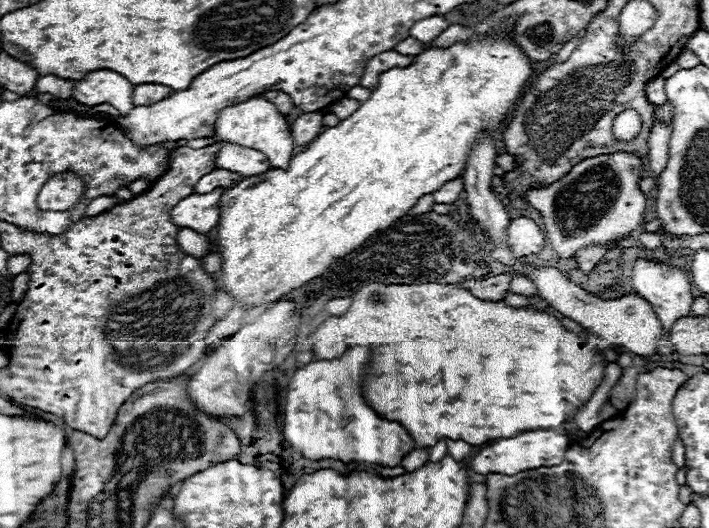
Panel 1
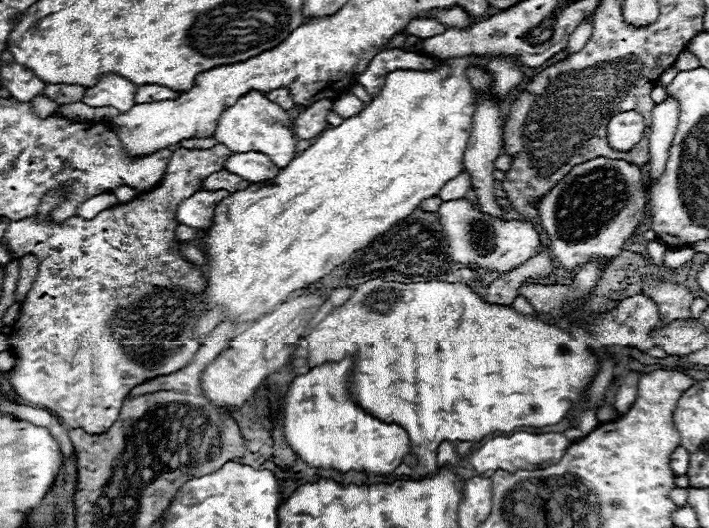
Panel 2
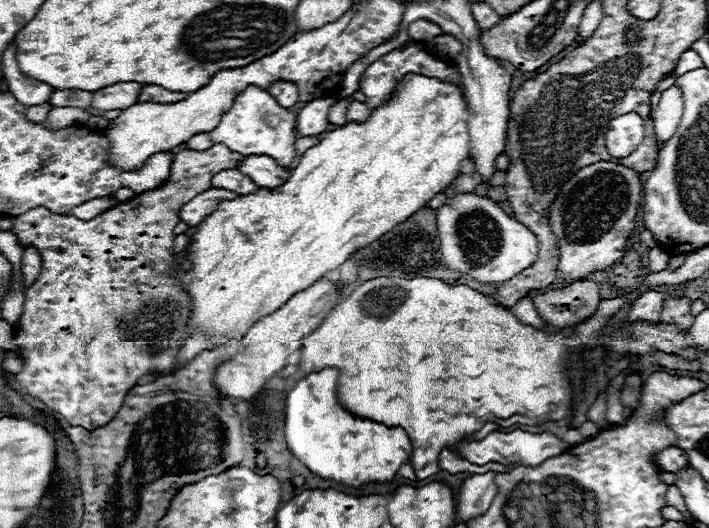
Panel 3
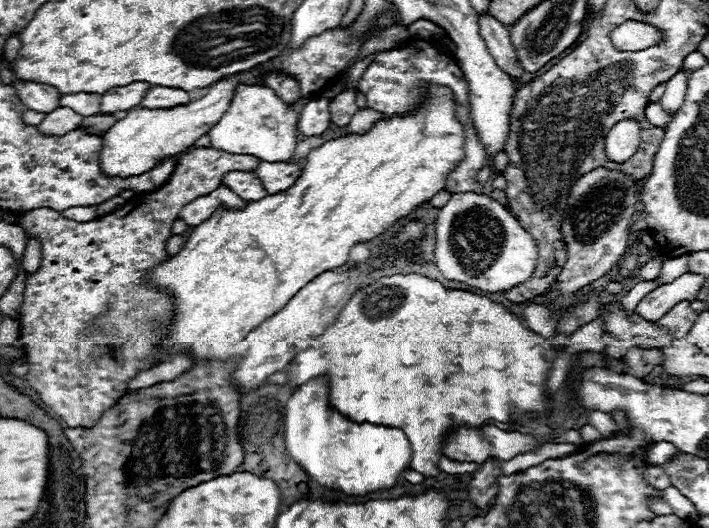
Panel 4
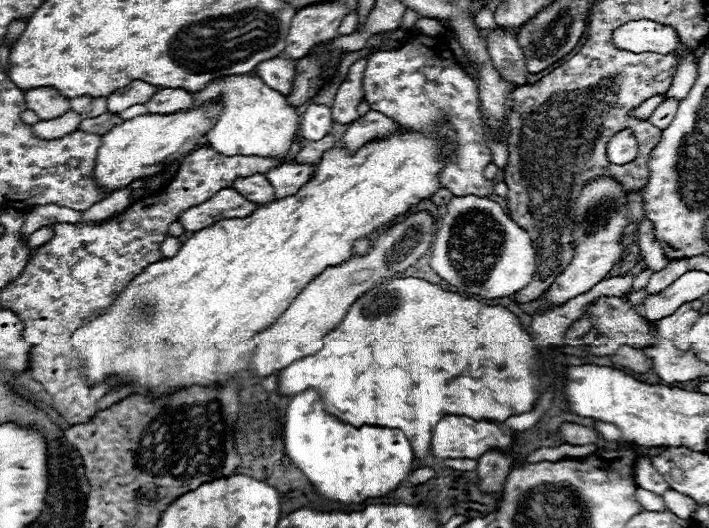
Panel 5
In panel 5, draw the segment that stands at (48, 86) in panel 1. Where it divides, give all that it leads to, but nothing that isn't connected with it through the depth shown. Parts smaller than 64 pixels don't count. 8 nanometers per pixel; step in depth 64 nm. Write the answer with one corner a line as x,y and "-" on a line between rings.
74,98
74,100
70,100
70,106
76,114
80,114
82,120
96,118
96,116
102,116
108,112
104,98

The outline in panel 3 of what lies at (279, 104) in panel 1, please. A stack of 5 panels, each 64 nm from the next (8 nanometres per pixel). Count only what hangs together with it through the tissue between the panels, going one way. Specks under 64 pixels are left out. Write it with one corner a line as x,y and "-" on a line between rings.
278,80
274,84
270,84
268,92
284,106
284,108
290,108
298,102
298,88
296,84
292,82
284,82
284,80

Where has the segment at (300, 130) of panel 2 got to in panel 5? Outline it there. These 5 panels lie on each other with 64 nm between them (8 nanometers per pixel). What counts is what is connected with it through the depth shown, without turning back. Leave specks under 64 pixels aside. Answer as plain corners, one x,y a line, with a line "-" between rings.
310,104
300,118
300,136
306,140
322,140
332,130
332,122
330,108

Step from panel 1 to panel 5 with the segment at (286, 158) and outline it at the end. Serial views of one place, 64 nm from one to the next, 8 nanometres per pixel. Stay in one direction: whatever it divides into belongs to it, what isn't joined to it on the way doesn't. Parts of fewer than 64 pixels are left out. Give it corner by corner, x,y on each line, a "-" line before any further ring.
220,76
212,80
204,90
196,92
194,106
208,104
212,100
222,102
222,112
216,124
208,130
206,138
210,148
226,156
282,156
290,148
290,142
298,138
298,112
288,104
286,96
264,84
260,76

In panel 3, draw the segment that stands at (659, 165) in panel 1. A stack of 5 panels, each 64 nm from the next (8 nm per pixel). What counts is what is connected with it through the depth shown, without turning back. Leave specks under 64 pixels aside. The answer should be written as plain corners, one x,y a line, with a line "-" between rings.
676,84
662,92
654,118
654,130
658,130
658,146
662,146
662,142
666,142
666,138
674,134
682,116
682,102
682,90

